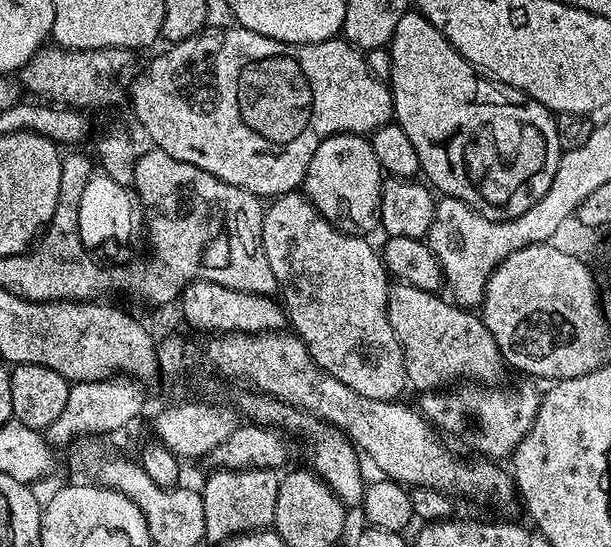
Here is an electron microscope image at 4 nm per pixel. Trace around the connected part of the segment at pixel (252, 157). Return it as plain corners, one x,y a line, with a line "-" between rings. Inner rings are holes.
209,27
192,39
185,39
164,48
162,55
157,55
133,79
133,88
128,88
127,99
133,102
133,115
141,122
143,130
149,134
154,148
171,157
175,161
183,161
187,165
195,165
223,181
227,185
235,185
239,189
249,191
258,197
276,197
289,191
296,191
305,182
307,165
319,145
327,138
337,134
353,134
368,136
394,118
393,93
386,80
375,77
369,68
368,58
344,38
338,37
319,41
318,43
284,43
271,37
263,37
246,27

